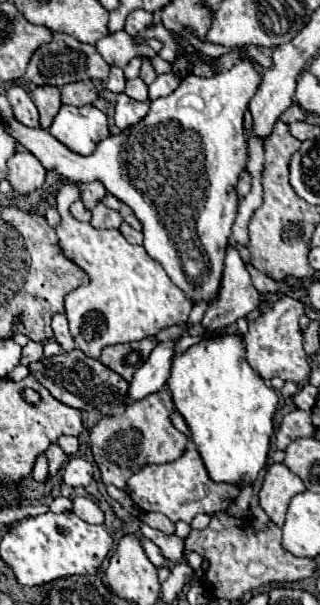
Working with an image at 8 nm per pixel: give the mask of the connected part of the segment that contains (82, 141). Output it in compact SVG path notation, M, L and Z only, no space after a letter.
M61 105L49 133L79 155L91 155L99 141L109 137L107 117L93 105Z

